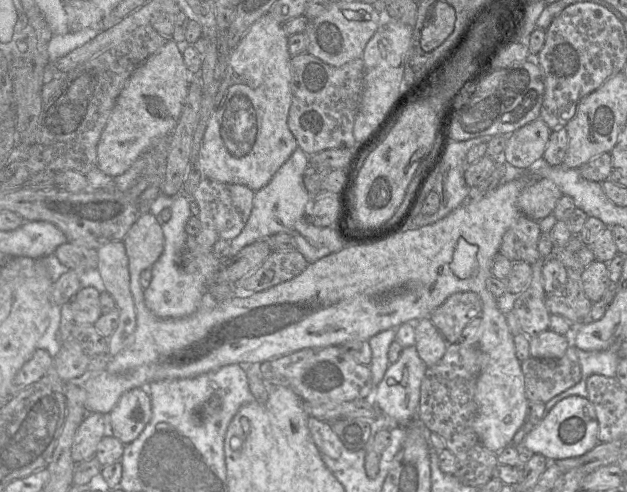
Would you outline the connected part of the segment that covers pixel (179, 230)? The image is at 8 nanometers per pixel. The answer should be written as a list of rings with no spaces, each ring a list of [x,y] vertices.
[[[179,194],[175,197],[171,206],[172,216],[168,222],[163,222],[160,215],[156,216],[161,223],[164,235],[164,250],[159,259],[151,267],[152,280],[144,290],[146,306],[157,317],[162,319],[181,318],[196,312],[203,304],[206,294],[206,280],[198,272],[187,273],[179,265],[180,254],[186,248],[188,234],[185,227],[192,216],[190,211],[190,199]]]

